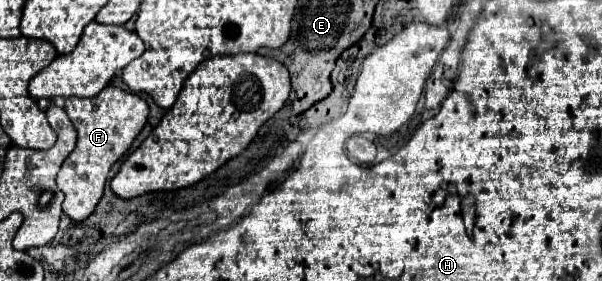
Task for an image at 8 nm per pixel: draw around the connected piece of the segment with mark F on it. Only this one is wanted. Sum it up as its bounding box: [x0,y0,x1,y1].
[57,86,149,222]

